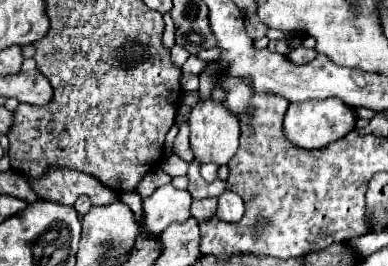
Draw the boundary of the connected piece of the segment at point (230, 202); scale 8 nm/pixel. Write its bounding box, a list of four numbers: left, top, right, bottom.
[216,191,244,223]

